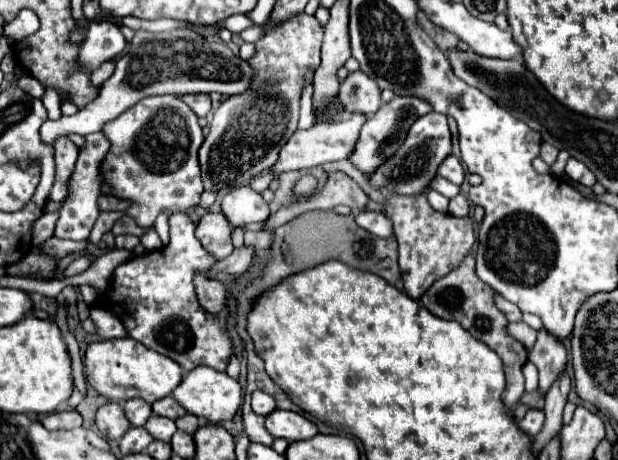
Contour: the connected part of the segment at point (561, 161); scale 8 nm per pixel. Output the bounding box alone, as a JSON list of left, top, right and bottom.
[550,149,570,176]

